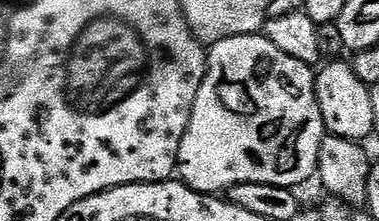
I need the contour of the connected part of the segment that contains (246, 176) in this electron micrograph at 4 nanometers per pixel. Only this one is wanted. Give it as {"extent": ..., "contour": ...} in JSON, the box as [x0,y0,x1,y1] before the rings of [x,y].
{"extent":[177,32,326,195],"contour":[[[253,32],[243,37],[229,37],[209,46],[204,83],[196,95],[188,131],[180,143],[177,176],[183,185],[197,193],[218,195],[240,183],[268,183],[294,189],[313,178],[318,171],[318,156],[326,124],[316,99],[313,68],[292,55],[284,55],[276,43]]]}

